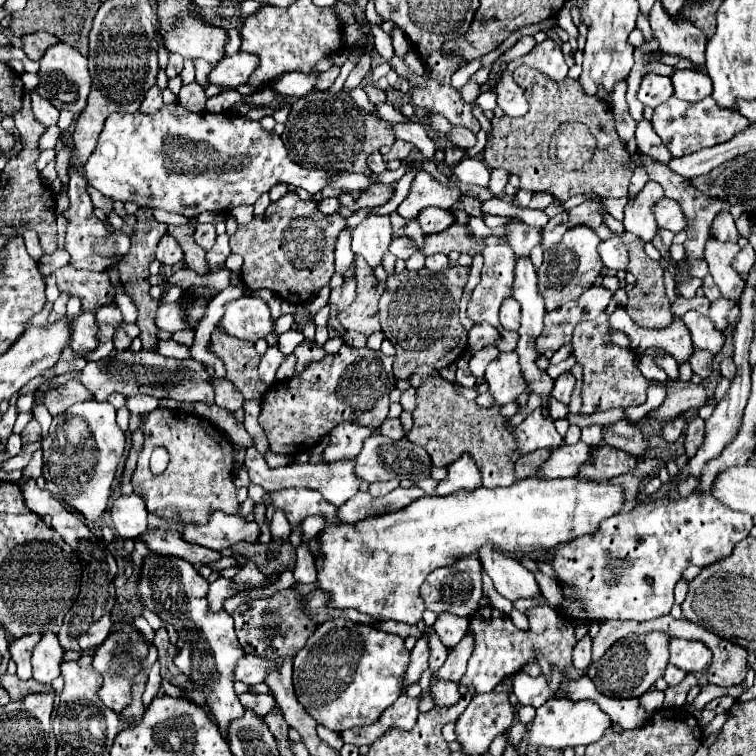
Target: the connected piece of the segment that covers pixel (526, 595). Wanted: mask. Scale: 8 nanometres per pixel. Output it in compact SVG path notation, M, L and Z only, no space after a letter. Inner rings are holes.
M488 543L488 547L480 549L480 561L488 577L494 581L494 589L502 597L510 601L540 597L540 587L532 571L528 571L518 559L496 553Z

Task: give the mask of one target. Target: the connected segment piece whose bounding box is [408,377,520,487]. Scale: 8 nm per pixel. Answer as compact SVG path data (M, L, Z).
M428 377L416 393L416 411L412 417L414 427L408 433L408 439L428 451L432 465L446 467L462 453L468 453L480 469L484 487L508 487L516 481L514 463L520 455L516 451L512 431L506 429L506 417L498 413L498 405L482 409L474 401L466 401L458 395L450 381L442 377Z

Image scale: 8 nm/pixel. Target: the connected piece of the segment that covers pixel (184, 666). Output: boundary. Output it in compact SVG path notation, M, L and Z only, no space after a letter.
M148 555L142 567L142 579L138 583L138 599L150 611L154 611L160 619L172 623L178 635L184 639L174 665L188 677L188 681L198 689L202 689L206 707L218 719L220 733L224 739L228 737L228 727L232 719L240 719L244 715L244 707L234 693L234 677L232 671L236 663L244 657L244 649L240 647L234 633L234 619L228 613L210 613L208 611L208 581L198 575L198 571L184 559L164 557L164 555Z

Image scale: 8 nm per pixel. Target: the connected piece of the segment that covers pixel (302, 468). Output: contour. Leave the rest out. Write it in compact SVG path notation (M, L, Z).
M250 447L250 449L246 449L246 461L244 463L248 467L250 481L260 483L266 491L280 491L280 489L288 489L288 487L314 489L314 491L322 493L322 497L336 507L340 507L344 501L354 497L358 493L360 483L362 483L360 479L354 477L354 459L338 461L338 463L290 463L286 467L270 469L266 465L264 457L256 451L256 447Z

